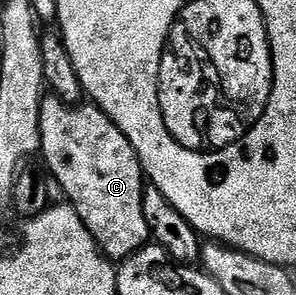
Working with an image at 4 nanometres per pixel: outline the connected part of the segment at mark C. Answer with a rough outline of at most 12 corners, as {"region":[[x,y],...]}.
{"region":[[41,102],[39,154],[102,254],[150,239],[146,176],[102,109]]}

